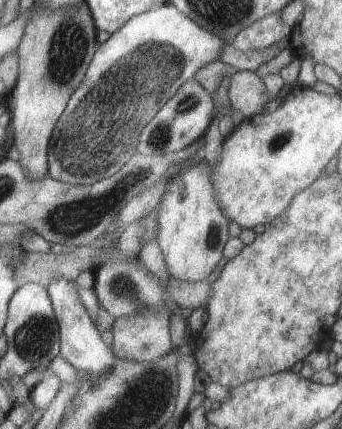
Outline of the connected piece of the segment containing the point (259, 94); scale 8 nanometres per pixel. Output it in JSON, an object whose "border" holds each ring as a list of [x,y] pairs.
{"border":[[[238,71],[230,76],[229,99],[233,110],[240,110],[245,118],[252,118],[256,114],[263,112],[264,107],[268,102],[276,100],[280,96],[270,98],[265,88],[263,77],[256,71]]]}

